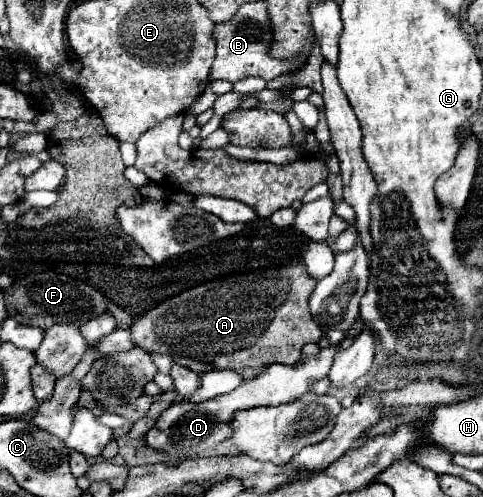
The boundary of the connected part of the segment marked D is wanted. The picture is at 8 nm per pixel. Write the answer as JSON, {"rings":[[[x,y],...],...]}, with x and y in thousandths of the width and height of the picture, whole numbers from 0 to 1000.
{"rings":[[[745,638],[733,642],[733,650],[712,666],[712,682],[704,690],[687,690],[687,694],[663,702],[654,714],[625,714],[625,722],[617,722],[617,730],[609,730],[609,734],[584,734],[584,730],[547,734],[547,742],[530,759],[505,767],[476,791],[447,795],[418,811],[356,811],[348,823],[340,823],[331,831],[323,855],[302,871],[306,899],[335,903],[335,907],[352,911],[360,924],[410,920],[410,915],[443,903],[451,891],[476,883],[476,875],[484,875],[480,847],[497,823],[522,823],[522,819],[542,819],[542,815],[576,819],[576,815],[609,811],[609,807],[625,803],[625,795],[646,787],[646,779],[679,755],[696,710],[712,702],[708,690],[733,686],[745,674],[749,654],[754,650]]]}

